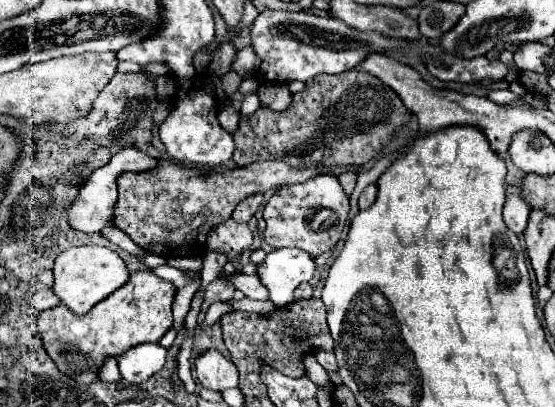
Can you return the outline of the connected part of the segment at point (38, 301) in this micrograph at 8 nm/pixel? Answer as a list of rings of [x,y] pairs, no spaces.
[[[40,288],[40,290],[36,290],[28,300],[30,300],[30,304],[32,304],[38,312],[48,310],[48,308],[60,304],[60,300],[56,300],[56,296],[54,296],[54,292],[52,292],[50,288]]]

